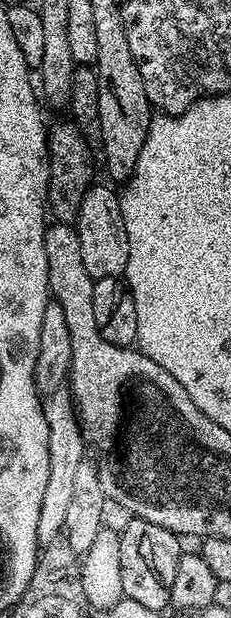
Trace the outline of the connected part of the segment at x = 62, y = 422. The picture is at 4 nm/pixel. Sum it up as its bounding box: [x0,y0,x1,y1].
[36,388,87,543]

